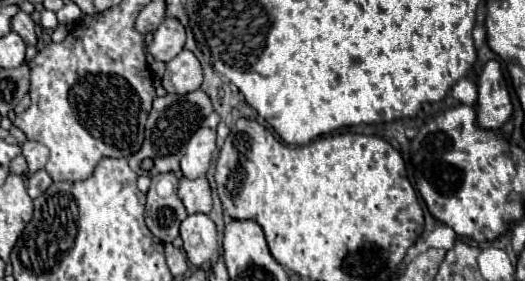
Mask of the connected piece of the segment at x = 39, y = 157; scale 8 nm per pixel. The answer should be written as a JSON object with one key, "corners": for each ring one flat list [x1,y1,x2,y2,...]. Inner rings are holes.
{"corners":[[24,141,22,143,22,151,24,151,24,157,26,157,30,173,36,173,36,171,44,169,50,151,42,143,38,143,38,141]]}

